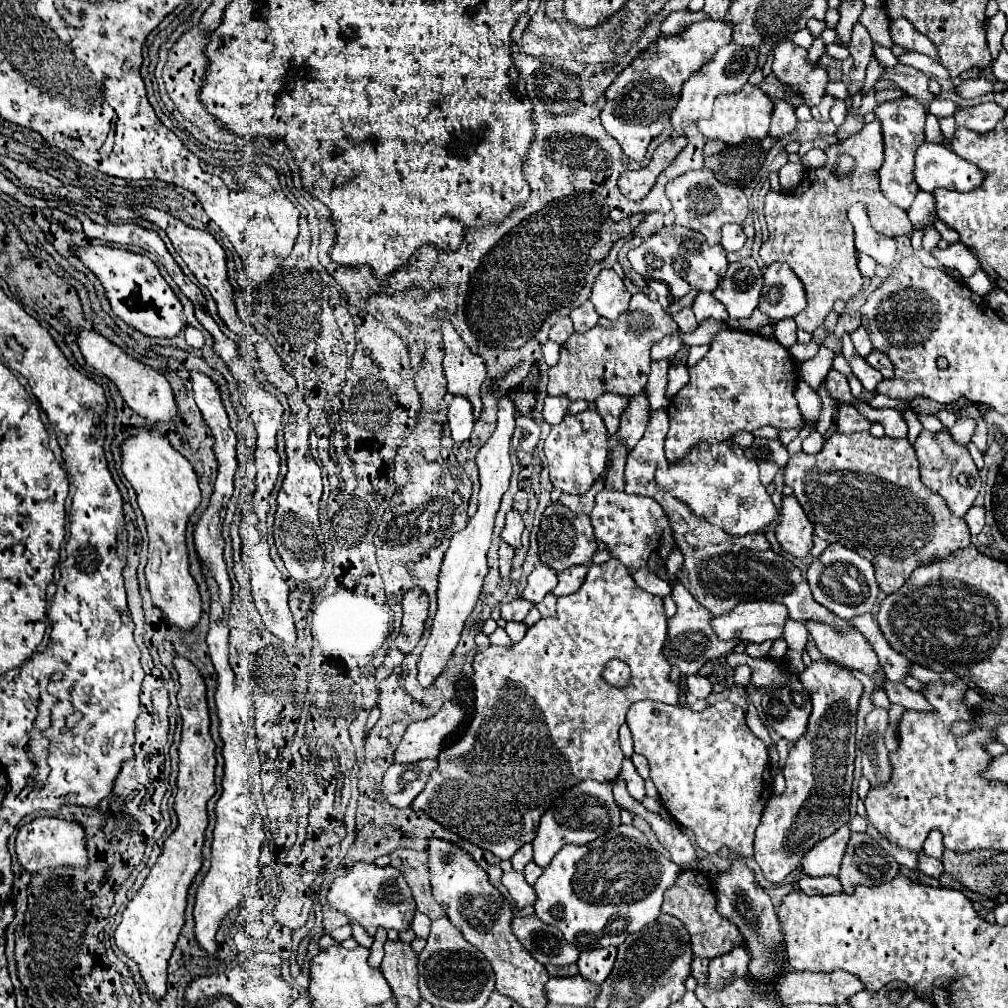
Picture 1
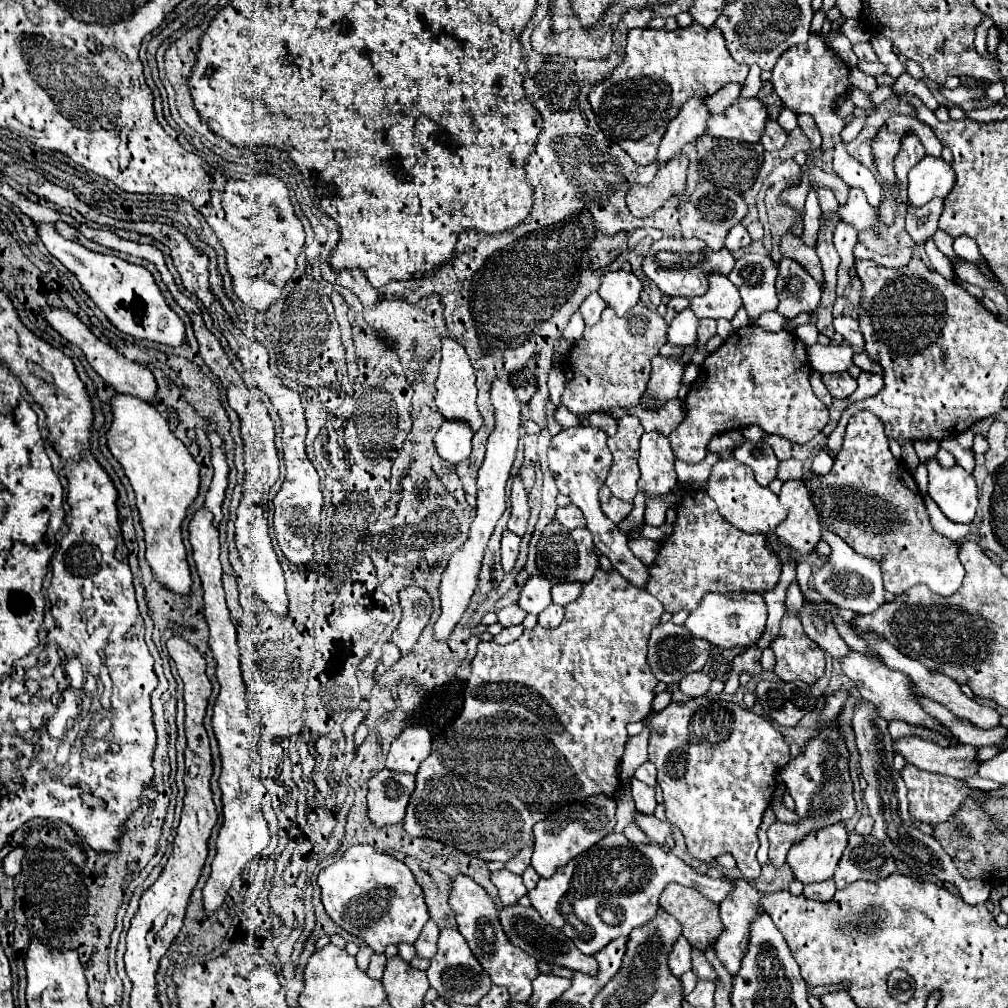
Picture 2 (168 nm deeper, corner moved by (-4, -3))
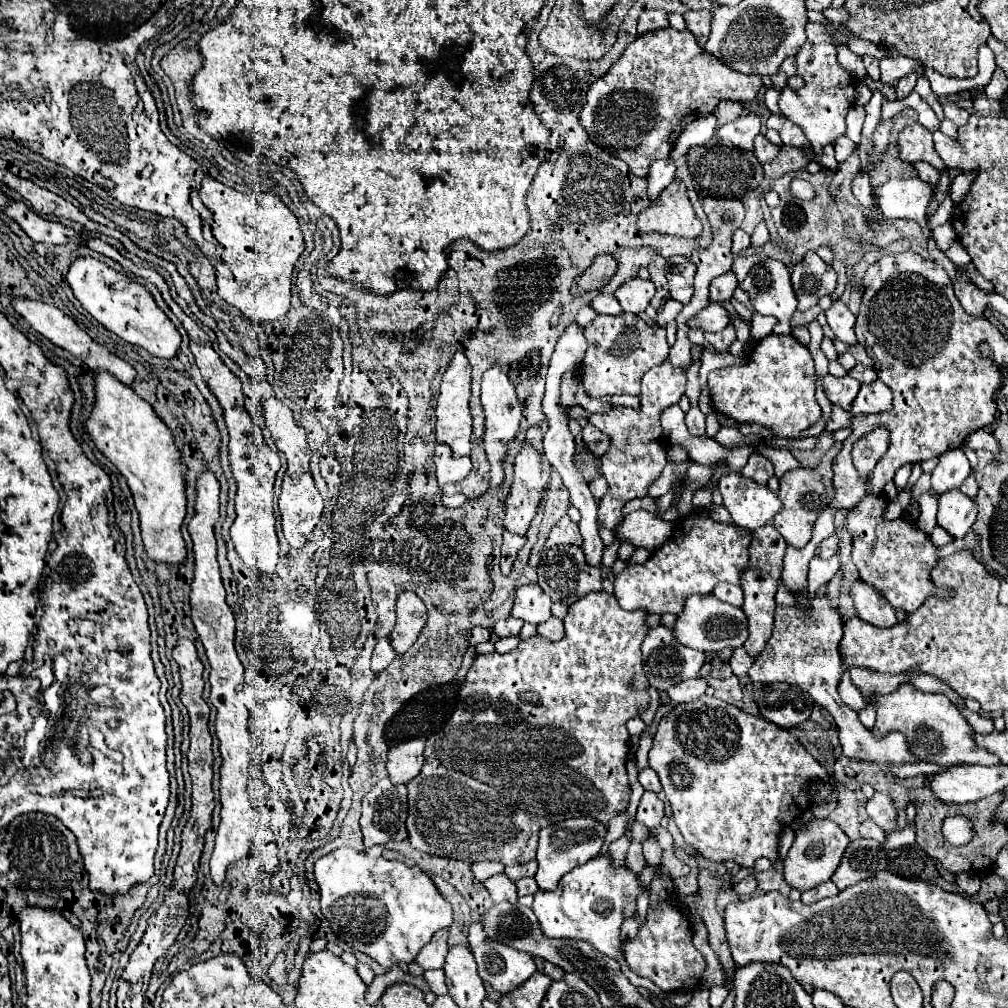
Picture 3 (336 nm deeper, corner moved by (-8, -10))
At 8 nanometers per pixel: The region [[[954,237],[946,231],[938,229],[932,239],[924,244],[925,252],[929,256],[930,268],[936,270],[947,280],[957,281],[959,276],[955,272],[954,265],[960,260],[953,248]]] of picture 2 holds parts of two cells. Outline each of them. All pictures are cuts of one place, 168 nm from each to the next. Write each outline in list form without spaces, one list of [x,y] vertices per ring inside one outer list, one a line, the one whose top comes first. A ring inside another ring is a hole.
[[[938,229],[935,235],[933,235],[932,241],[934,241],[936,249],[939,249],[941,253],[945,254],[946,257],[949,257],[952,264],[955,265],[960,260],[960,257],[954,252],[954,237],[949,235],[949,233]]]
[[[928,239],[924,244],[925,252],[927,252],[929,261],[931,261],[930,268],[936,270],[937,274],[942,275],[947,280],[957,281],[959,276],[957,276],[954,264],[950,262],[949,257],[946,257],[939,249],[936,249],[932,239]]]

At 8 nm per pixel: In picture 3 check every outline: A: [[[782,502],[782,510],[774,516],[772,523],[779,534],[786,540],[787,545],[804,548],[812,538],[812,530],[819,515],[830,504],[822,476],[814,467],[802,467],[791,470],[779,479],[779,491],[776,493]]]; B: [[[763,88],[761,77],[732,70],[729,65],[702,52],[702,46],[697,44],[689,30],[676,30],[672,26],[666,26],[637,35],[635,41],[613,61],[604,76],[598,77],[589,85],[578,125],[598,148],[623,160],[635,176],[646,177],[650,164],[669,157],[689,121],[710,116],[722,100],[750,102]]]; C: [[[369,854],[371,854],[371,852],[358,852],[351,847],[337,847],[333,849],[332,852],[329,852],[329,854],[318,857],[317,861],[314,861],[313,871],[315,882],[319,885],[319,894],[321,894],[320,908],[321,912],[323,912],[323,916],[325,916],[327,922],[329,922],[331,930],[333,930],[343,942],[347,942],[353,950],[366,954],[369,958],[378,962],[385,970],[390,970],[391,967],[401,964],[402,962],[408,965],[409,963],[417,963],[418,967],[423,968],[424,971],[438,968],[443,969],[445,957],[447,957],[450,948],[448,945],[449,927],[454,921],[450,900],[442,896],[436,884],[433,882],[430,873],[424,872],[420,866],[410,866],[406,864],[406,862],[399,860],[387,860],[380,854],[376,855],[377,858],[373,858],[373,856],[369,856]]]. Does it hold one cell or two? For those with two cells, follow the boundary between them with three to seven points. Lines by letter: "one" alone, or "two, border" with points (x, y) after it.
A: one
B: one
C: two, border (448, 928), (445, 926), (439, 929), (419, 950), (414, 957), (414, 962)

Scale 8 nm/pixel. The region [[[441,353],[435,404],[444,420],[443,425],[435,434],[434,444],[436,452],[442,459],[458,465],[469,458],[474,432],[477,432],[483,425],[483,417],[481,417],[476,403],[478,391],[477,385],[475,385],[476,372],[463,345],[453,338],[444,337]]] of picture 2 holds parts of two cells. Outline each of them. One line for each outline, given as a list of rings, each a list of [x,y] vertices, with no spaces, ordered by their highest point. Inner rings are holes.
[[[450,337],[443,338],[441,353],[435,404],[437,404],[444,420],[467,421],[467,424],[471,426],[474,432],[477,432],[483,425],[483,417],[481,417],[476,403],[478,391],[477,385],[475,385],[476,372],[473,365],[471,365],[471,361],[469,361],[468,353],[465,352],[461,343]]]
[[[443,420],[434,437],[435,450],[442,459],[458,465],[469,458],[472,451],[474,430],[467,421]]]

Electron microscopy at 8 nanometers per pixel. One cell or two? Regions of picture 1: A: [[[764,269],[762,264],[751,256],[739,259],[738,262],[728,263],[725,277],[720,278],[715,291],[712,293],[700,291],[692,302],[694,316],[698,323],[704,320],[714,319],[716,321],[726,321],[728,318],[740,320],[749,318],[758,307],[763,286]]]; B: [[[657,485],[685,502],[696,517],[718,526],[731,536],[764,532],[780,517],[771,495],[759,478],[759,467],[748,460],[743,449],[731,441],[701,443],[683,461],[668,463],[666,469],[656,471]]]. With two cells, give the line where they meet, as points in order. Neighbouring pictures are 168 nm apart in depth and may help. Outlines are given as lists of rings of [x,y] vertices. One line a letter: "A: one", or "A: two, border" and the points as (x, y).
A: two, border (712, 293), (724, 306), (725, 312), (729, 317)
B: one

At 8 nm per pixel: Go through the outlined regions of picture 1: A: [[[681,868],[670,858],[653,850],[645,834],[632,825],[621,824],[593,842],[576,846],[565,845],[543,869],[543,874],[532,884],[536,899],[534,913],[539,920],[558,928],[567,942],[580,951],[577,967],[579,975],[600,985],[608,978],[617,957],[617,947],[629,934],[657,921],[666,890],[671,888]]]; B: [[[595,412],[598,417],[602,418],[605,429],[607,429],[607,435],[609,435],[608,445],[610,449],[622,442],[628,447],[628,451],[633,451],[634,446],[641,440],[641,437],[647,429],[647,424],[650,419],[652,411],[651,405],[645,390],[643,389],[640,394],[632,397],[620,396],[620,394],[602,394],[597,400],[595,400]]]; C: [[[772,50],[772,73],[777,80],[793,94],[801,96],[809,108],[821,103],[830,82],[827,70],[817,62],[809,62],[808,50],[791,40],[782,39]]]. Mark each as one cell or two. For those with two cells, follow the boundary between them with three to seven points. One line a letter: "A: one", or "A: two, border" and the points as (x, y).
A: two, border (616, 947), (609, 945), (580, 951)
B: two, border (630, 397), (620, 414), (617, 429), (610, 437)
C: one

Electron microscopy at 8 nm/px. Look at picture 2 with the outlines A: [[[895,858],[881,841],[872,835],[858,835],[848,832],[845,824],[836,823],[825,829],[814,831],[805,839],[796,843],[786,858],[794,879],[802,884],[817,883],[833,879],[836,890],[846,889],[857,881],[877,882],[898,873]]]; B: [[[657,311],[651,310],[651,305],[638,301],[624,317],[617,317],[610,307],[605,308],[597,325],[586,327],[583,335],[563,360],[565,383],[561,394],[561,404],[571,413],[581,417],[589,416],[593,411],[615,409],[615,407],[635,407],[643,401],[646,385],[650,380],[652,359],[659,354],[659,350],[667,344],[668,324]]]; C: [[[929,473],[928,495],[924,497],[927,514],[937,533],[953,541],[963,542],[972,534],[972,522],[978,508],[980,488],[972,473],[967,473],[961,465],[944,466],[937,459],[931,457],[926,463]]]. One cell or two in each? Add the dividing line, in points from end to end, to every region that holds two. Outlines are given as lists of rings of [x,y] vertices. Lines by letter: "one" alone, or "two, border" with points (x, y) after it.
A: two, border (848, 832), (847, 844), (836, 865), (833, 878)
B: one
C: two, border (929, 494), (932, 501), (951, 520), (971, 523)

